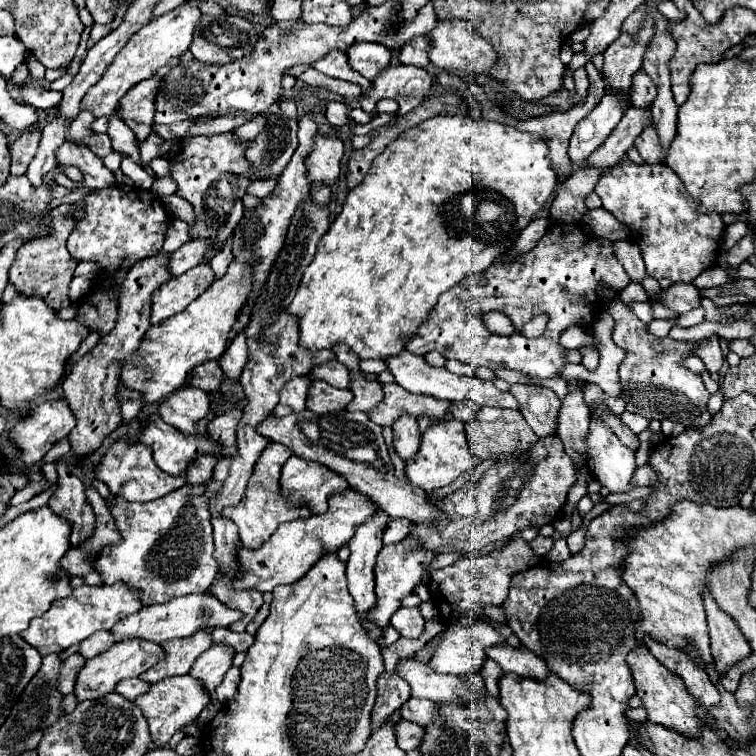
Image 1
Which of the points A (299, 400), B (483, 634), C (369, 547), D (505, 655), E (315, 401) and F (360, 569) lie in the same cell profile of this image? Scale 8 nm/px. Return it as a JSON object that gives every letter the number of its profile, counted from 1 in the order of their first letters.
{"A":1,"B":2,"C":3,"D":4,"E":5,"F":3}

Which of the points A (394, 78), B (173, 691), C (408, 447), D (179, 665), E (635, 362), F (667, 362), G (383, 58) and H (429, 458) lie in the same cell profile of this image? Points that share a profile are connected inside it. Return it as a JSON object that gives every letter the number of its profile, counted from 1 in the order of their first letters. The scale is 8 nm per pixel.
{"A":1,"B":2,"C":3,"D":4,"E":5,"F":5,"G":6,"H":7}

